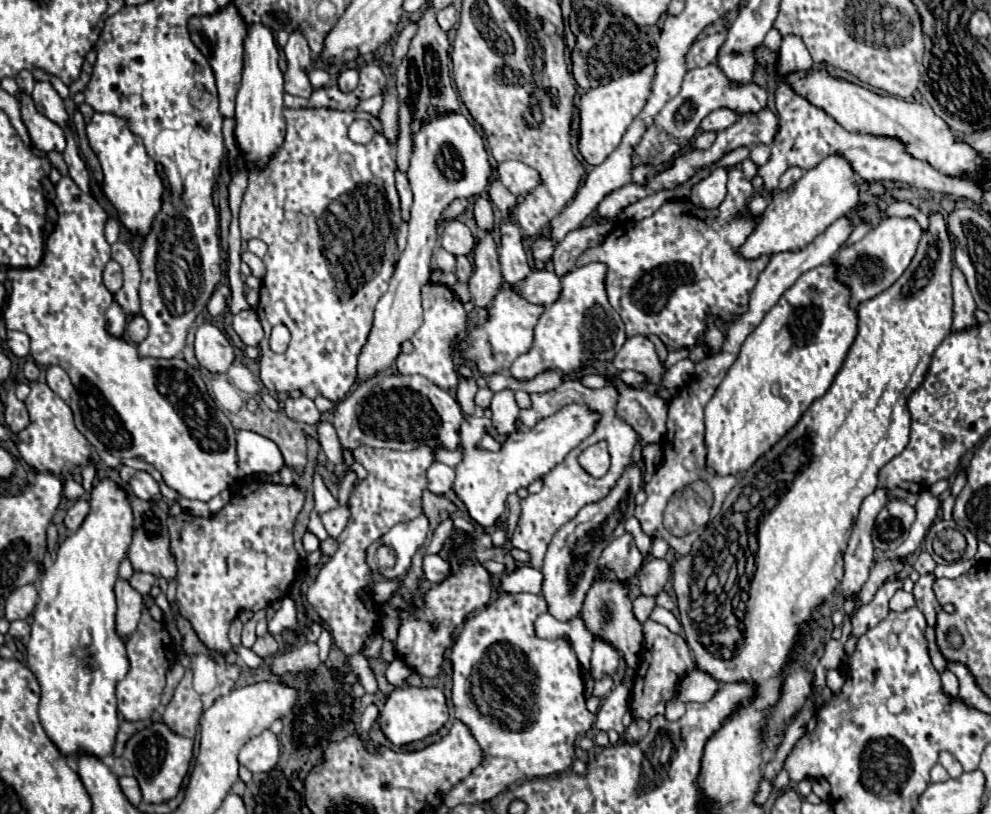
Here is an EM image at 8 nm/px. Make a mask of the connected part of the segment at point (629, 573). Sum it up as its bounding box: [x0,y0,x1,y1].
[599,533,643,581]

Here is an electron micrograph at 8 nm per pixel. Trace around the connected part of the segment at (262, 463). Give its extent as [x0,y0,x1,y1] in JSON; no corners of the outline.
[237,431,285,475]

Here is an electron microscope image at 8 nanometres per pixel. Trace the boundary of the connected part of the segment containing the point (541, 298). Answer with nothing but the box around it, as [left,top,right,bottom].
[515,271,561,307]

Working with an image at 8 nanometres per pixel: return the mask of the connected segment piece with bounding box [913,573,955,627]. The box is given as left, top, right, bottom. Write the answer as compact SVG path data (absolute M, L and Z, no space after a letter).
M931 573L931 575L923 575L923 577L919 577L919 581L917 581L915 587L913 587L913 595L915 595L917 607L919 607L919 611L925 615L926 622L929 623L931 627L935 627L935 615L937 615L939 611L944 610L948 613L953 613L955 610L952 604L941 606L937 602L933 589L931 589L933 581L935 581L935 575L933 575L933 573Z

